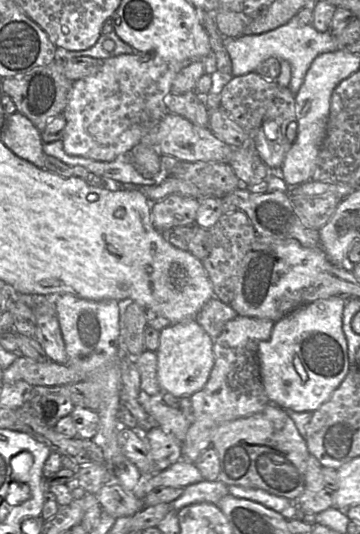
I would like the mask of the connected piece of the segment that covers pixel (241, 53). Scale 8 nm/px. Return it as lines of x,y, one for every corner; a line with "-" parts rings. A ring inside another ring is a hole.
298,16
293,17
288,23
262,34
224,38
223,45
231,59
233,77
254,72
260,63
270,57
287,60
292,66
292,78
288,87
294,95
301,88
305,76
316,57
339,50
330,32
319,32
312,24
301,23

